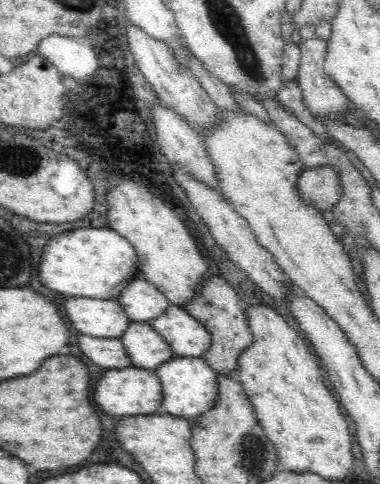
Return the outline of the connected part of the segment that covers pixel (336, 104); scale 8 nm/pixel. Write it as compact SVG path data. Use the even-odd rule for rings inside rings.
M313 37L309 41L305 41L303 45L298 42L301 49L300 64L298 68L298 75L296 80L298 86L302 91L303 106L313 118L318 119L329 118L330 115L341 115L343 111L349 109L349 100L345 97L345 94L337 87L336 82L325 73L324 61L328 53L328 45L325 41L321 41Z

